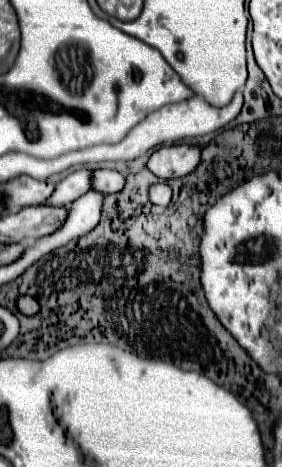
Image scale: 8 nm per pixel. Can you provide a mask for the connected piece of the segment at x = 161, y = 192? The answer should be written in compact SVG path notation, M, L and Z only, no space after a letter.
M164 181L154 183L148 193L150 193L150 201L156 203L156 205L168 205L170 197L172 197L172 191L170 191L168 183L164 183Z

